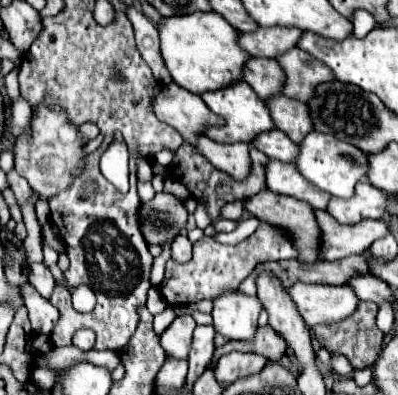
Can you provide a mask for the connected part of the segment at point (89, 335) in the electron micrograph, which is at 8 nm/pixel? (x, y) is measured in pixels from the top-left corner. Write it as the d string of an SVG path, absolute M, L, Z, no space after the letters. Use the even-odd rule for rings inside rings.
M82 329L82 331L76 331L76 333L74 333L74 339L72 339L72 343L74 343L76 347L80 347L82 351L93 349L95 341L96 334L94 331L90 331L90 329Z

